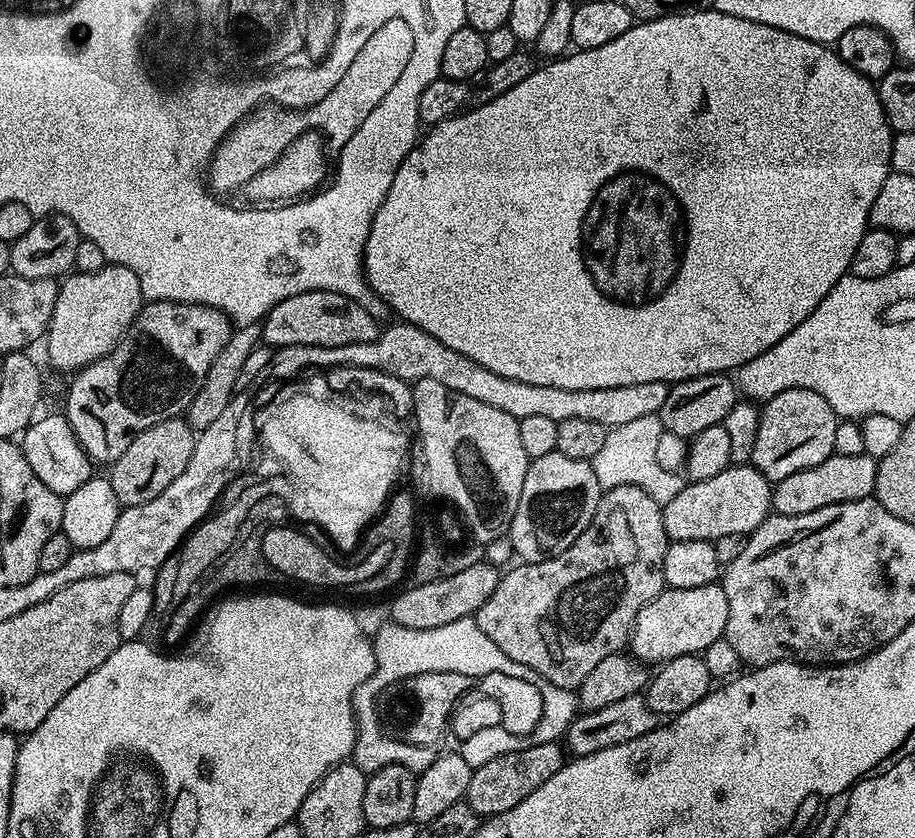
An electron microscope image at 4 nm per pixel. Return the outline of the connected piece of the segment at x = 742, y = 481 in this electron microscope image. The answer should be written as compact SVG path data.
M729 466L722 474L714 474L714 478L685 483L675 498L663 505L664 529L669 541L714 542L727 536L751 534L770 515L772 489L767 478L751 466Z

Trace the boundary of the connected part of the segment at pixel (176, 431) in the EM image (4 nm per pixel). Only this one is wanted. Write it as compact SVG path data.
M184 418L163 420L138 433L130 446L126 446L126 454L116 460L116 473L110 476L120 505L124 508L136 507L157 498L185 470L194 453L196 439L197 433Z

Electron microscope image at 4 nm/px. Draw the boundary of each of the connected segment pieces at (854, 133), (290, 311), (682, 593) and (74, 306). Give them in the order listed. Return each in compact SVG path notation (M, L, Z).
M709 10L684 12L681 16L665 14L656 20L636 22L630 30L626 30L626 34L622 34L622 38L614 38L614 42L606 42L606 46L576 50L545 64L548 64L545 68L544 65L537 67L536 71L530 74L530 78L518 82L514 90L506 90L502 98L494 98L494 102L473 107L473 112L465 110L459 116L435 125L429 131L432 133L410 149L398 166L394 182L390 182L390 190L370 226L370 234L364 244L364 275L368 287L391 311L393 308L400 315L397 317L403 323L421 328L426 334L438 338L438 342L450 346L450 350L458 350L458 354L478 362L478 366L486 366L486 370L494 370L494 374L502 374L502 378L514 378L518 382L530 382L534 386L558 386L562 390L594 390L655 380L679 382L711 372L727 373L750 362L750 358L758 358L758 354L770 350L770 346L786 338L786 334L790 334L790 330L794 330L794 326L806 319L818 306L818 302L822 302L822 298L830 294L835 284L843 276L849 275L854 250L858 250L858 242L862 242L864 233L870 227L874 198L878 198L878 190L882 190L882 182L886 182L892 168L894 133L888 125L877 85L869 77L851 68L839 52L829 45L802 38L798 34L790 34L786 30L778 30L774 26L766 26L762 22L734 18L730 14Z
M303 292L294 294L278 306L274 306L264 315L262 321L263 343L273 349L280 349L288 346L298 346L299 344L309 344L310 346L350 346L358 342L374 342L379 338L382 328L377 317L371 316L369 312L356 300L346 298L337 292Z
M719 583L694 586L693 588L665 587L664 591L659 592L649 604L642 606L632 627L631 655L645 666L659 666L679 656L703 654L713 642L723 637L727 621L728 603L724 589Z
M105 263L104 268L94 274L76 272L69 275L60 284L58 302L54 302L54 314L48 323L46 341L48 340L49 362L58 371L68 372L67 374L75 374L88 364L93 364L98 358L112 351L112 347L123 338L124 331L132 325L132 320L138 315L141 307L142 297L138 274L134 274L134 270L126 266Z

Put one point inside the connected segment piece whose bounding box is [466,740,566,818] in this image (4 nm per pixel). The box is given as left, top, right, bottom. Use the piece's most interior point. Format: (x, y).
(496, 786)

